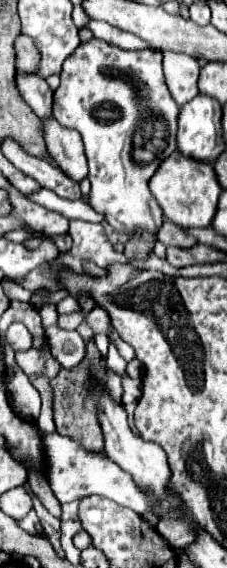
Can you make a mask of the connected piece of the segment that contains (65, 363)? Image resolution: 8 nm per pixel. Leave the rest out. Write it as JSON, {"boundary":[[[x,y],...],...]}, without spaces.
{"boundary":[[[44,305],[40,309],[42,325],[46,331],[48,347],[52,357],[64,367],[72,369],[86,357],[86,345],[76,331],[66,331],[58,327],[58,313],[54,305]]]}

